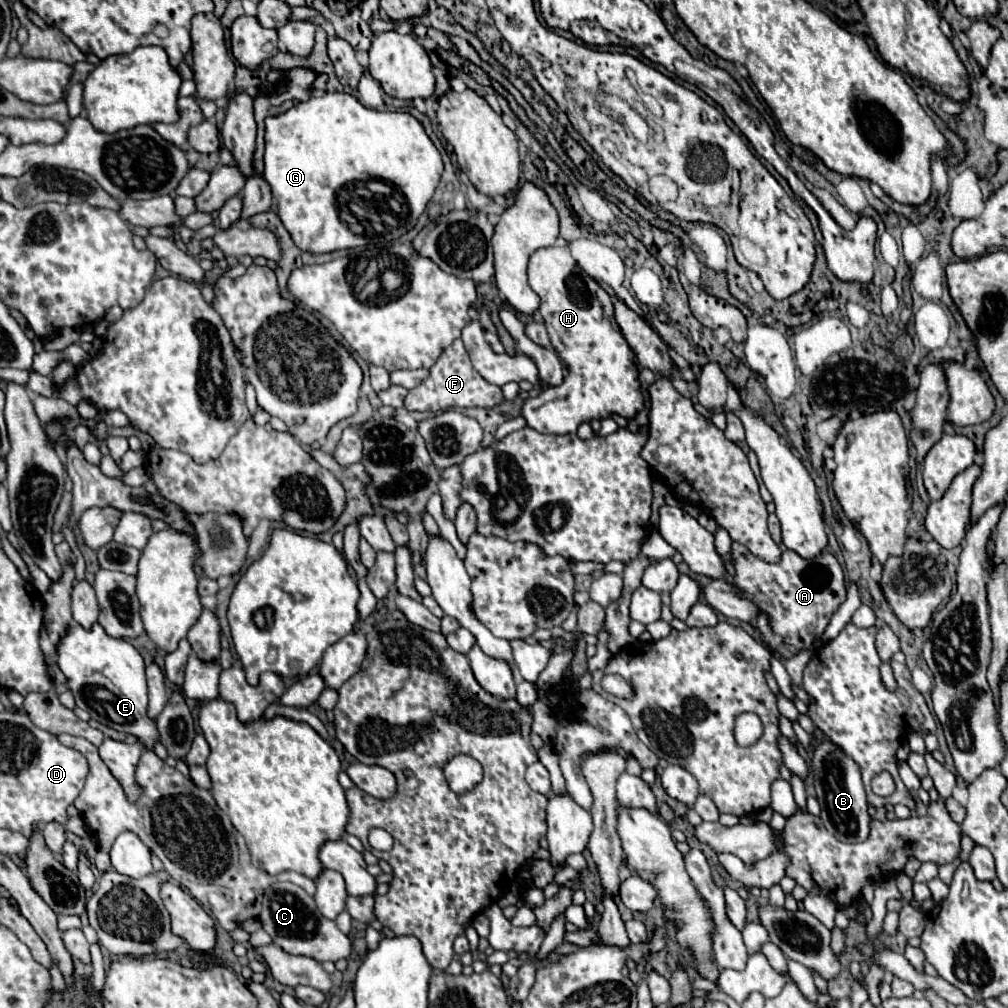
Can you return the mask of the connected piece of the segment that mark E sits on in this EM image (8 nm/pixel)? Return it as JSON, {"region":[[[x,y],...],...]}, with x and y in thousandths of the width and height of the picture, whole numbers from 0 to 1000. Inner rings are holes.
{"region":[[[70,618],[59,636],[57,658],[66,672],[76,701],[86,705],[94,715],[110,723],[130,727],[144,741],[152,743],[152,737],[158,735],[158,729],[154,717],[146,711],[144,660],[142,652],[128,636],[108,632],[98,618],[92,618],[90,624]]]}

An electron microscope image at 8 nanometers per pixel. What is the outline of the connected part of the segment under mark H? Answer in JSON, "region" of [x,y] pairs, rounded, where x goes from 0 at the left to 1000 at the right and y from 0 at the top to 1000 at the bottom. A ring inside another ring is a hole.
{"region":[[[549,243],[533,247],[525,259],[525,283],[537,295],[535,309],[545,328],[545,336],[561,362],[564,362],[564,372],[555,384],[545,384],[535,390],[535,394],[525,394],[519,400],[517,414],[523,418],[523,424],[541,432],[561,432],[570,430],[574,420],[596,416],[606,410],[614,410],[622,416],[630,414],[630,410],[638,406],[638,394],[634,390],[634,378],[630,368],[630,352],[618,336],[612,318],[608,316],[606,295],[578,267],[572,267],[572,259],[568,257],[564,245]]]}

